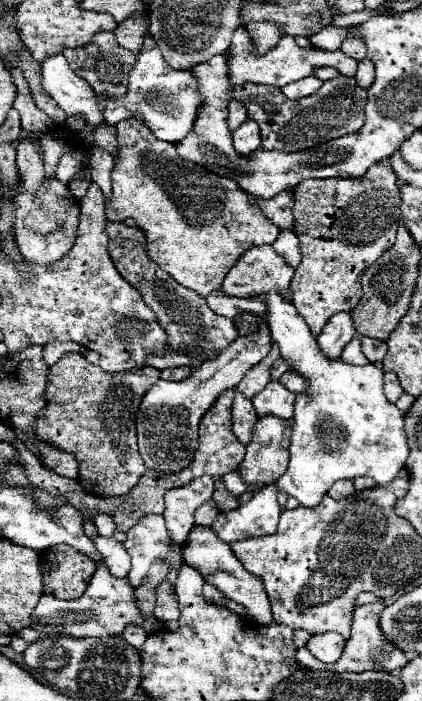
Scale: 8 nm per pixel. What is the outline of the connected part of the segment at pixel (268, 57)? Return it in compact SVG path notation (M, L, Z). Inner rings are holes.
M239 26L235 30L235 34L233 34L233 42L231 42L229 50L227 50L227 54L231 54L231 62L227 62L227 68L229 68L229 76L231 76L233 86L243 84L243 82L255 82L255 84L269 84L269 86L283 88L289 82L311 76L313 70L319 68L319 66L333 66L345 76L355 76L355 72L357 72L357 60L345 56L341 50L335 50L335 52L325 52L325 50L317 50L317 48L303 50L303 48L299 48L295 44L293 36L281 36L275 50L271 50L265 56L257 56L251 46L253 46L253 42L247 36L245 28Z

